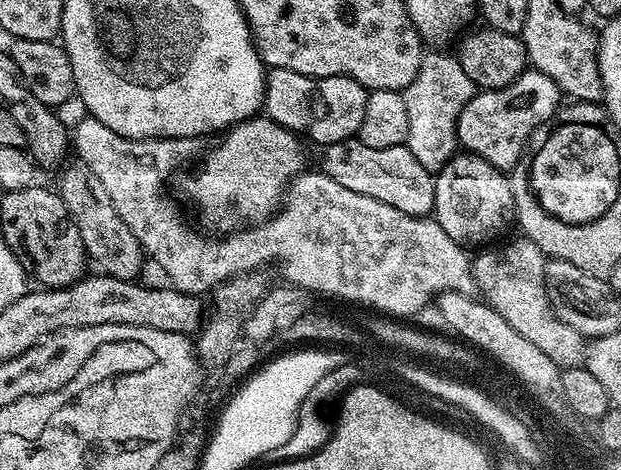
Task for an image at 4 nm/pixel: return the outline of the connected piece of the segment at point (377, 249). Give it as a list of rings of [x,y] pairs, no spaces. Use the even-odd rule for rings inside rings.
[[[88,116],[82,117],[82,122],[77,127],[72,127],[71,130],[71,146],[75,151],[76,157],[83,164],[87,164],[87,168],[91,168],[91,172],[95,172],[95,176],[103,184],[103,188],[107,188],[107,196],[111,196],[111,204],[115,204],[115,209],[119,211],[119,216],[123,216],[123,220],[127,223],[127,228],[131,228],[131,232],[135,232],[135,240],[139,240],[139,244],[145,250],[146,255],[150,259],[157,261],[157,266],[166,274],[168,285],[175,290],[182,290],[185,294],[196,294],[198,296],[208,295],[217,287],[229,281],[230,278],[239,277],[240,274],[252,274],[260,271],[261,266],[269,266],[274,262],[281,269],[281,274],[286,278],[288,285],[293,288],[300,288],[302,291],[310,292],[314,290],[317,294],[330,294],[333,298],[342,298],[345,302],[362,302],[365,306],[374,306],[374,311],[380,312],[385,316],[401,316],[399,314],[417,314],[425,305],[432,303],[438,296],[446,294],[449,290],[453,290],[456,294],[472,295],[475,290],[473,281],[473,267],[471,258],[466,247],[460,246],[455,240],[451,240],[448,229],[444,225],[441,226],[437,222],[432,222],[432,217],[426,216],[411,216],[407,212],[399,212],[399,208],[391,208],[391,204],[383,204],[379,200],[371,200],[371,196],[363,196],[359,192],[350,192],[347,188],[343,188],[343,184],[338,184],[336,180],[331,180],[331,176],[327,176],[323,172],[317,174],[309,174],[310,172],[302,172],[289,183],[288,191],[285,195],[285,201],[280,210],[273,215],[272,218],[265,222],[259,222],[256,226],[246,226],[244,229],[235,230],[224,236],[206,236],[200,229],[191,227],[185,223],[185,218],[181,215],[181,210],[165,195],[165,185],[169,182],[169,177],[173,173],[176,175],[184,162],[192,163],[193,157],[202,149],[203,144],[201,138],[128,138],[127,136],[119,136],[119,132],[111,132],[111,128],[107,128],[107,124],[99,124],[99,120]]]

